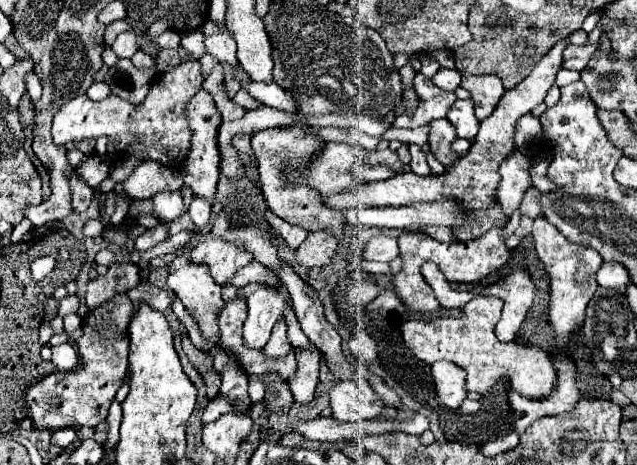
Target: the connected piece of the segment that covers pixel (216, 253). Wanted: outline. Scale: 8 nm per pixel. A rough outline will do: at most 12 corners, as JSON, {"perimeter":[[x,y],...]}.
{"perimeter":[[204,237],[190,263],[202,263],[218,285],[254,261],[242,247]]}

